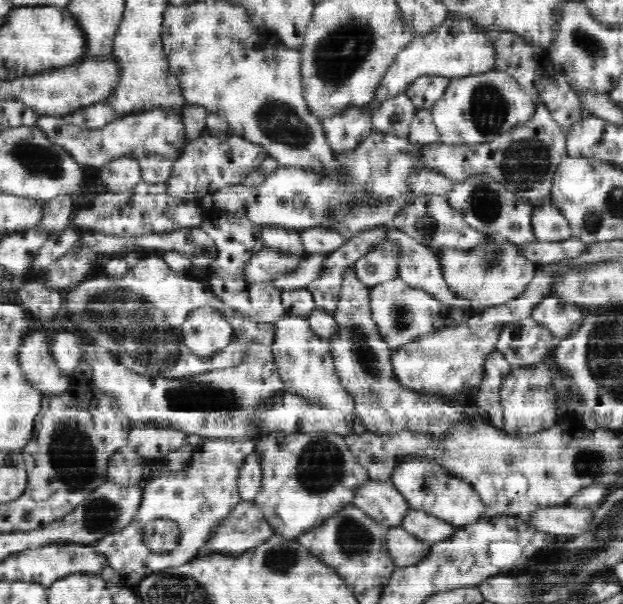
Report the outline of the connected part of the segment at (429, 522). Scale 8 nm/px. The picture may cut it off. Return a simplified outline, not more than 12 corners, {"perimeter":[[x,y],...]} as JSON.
{"perimeter":[[409,510],[401,527],[423,542],[435,544],[459,527],[422,511]]}

